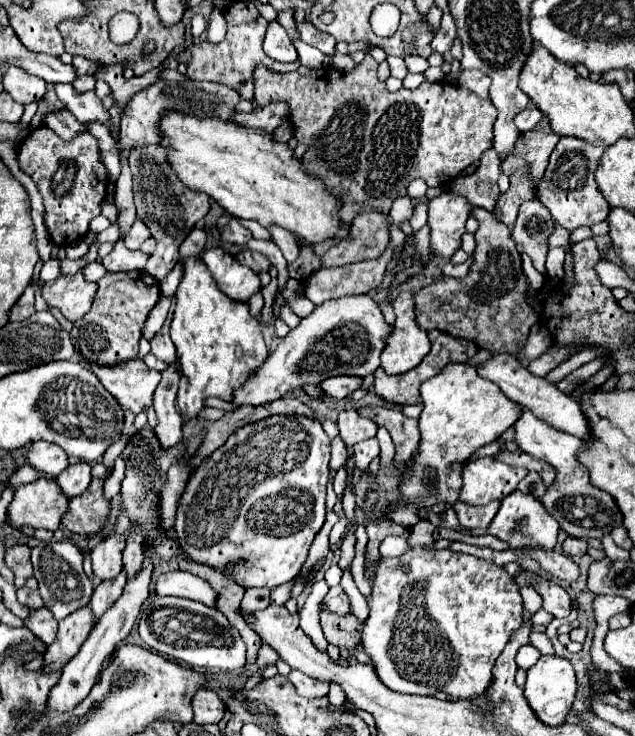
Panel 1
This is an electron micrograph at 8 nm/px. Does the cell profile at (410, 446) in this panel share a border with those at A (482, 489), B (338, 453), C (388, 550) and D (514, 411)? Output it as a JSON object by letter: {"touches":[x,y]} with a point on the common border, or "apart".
{"A":"apart","B":"apart","C":"apart","D":{"touches":[419,440]}}

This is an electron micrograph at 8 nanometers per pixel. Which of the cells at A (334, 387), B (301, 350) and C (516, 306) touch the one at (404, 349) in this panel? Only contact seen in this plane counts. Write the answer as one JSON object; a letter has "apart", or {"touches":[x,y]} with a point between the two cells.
{"A":"apart","B":{"touches":[383,348]},"C":{"touches":[414,315]}}

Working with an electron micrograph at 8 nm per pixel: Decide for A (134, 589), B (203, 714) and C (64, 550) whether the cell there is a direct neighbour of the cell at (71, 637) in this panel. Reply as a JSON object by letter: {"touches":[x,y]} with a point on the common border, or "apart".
{"A":{"touches":[79,649]},"B":"apart","C":{"touches":[74,612]}}

